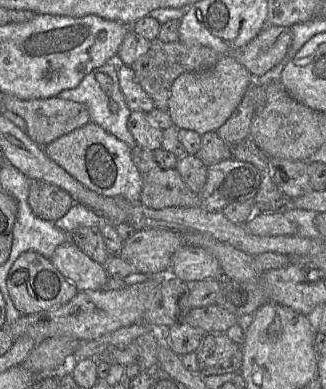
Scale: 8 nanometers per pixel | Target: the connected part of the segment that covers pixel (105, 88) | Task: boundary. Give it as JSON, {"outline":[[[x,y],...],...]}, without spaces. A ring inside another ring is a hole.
{"outline":[[[109,61],[87,74],[76,88],[63,90],[57,96],[62,99],[68,99],[86,105],[91,122],[99,125],[105,131],[125,142],[131,148],[137,145],[137,143],[127,127],[127,121],[132,111],[129,109],[120,89],[118,80],[119,65],[120,63],[117,65],[116,61]],[[110,101],[114,101],[118,104],[119,109],[116,113],[110,111]]]}

